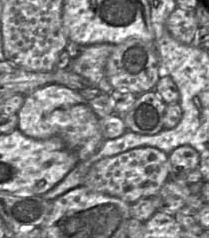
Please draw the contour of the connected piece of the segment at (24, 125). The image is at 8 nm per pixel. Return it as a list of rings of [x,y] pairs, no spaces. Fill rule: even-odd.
[[[59,84],[45,85],[25,96],[24,103],[17,114],[17,129],[25,136],[36,140],[58,137],[79,161],[90,158],[104,141],[99,118],[87,101],[78,91]]]

